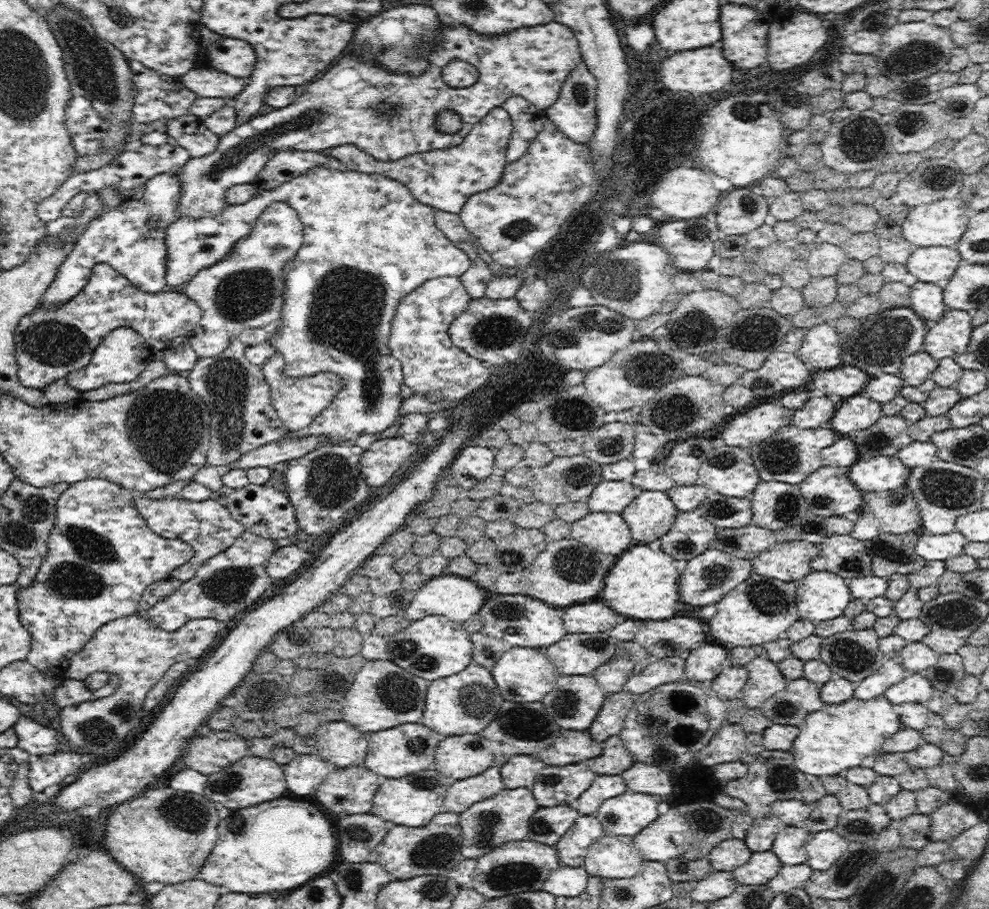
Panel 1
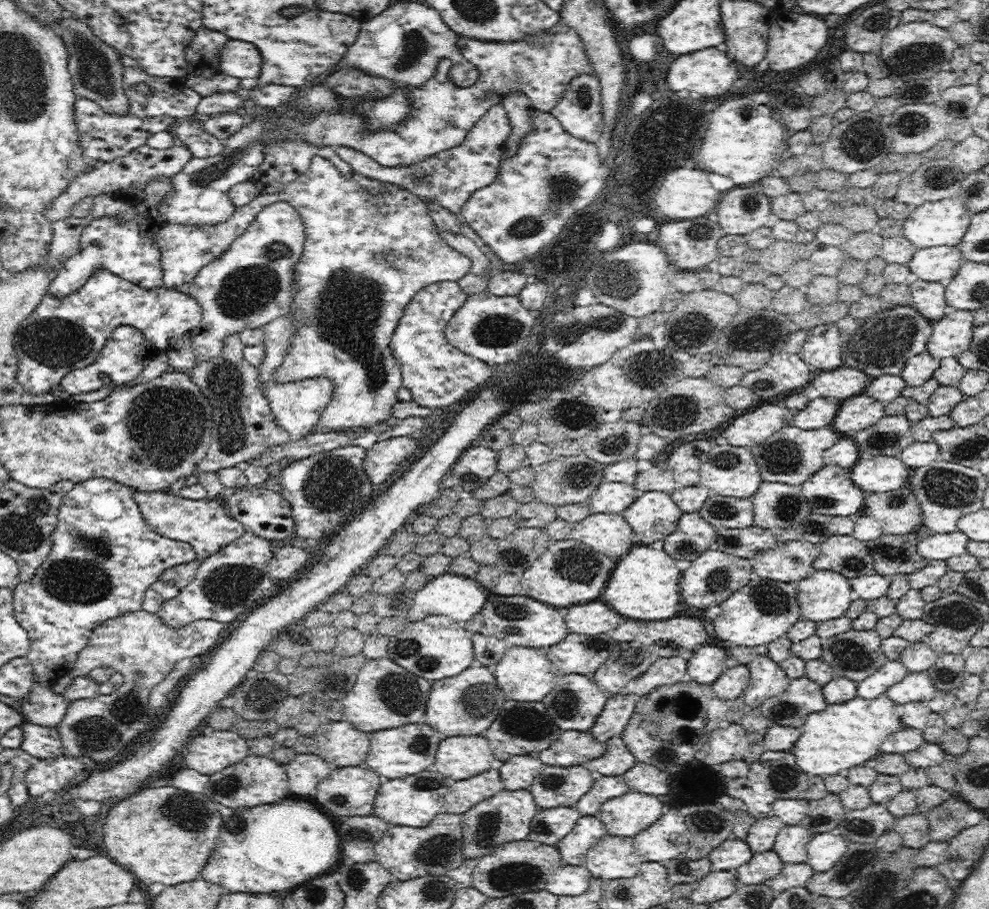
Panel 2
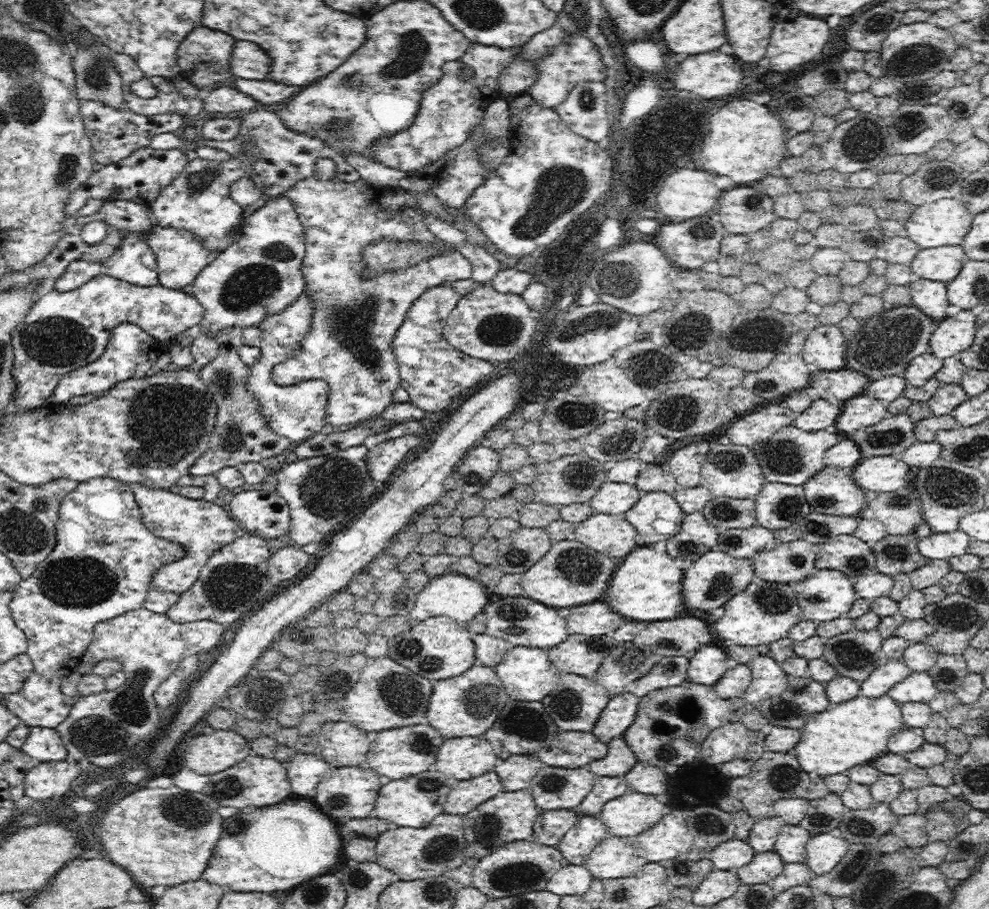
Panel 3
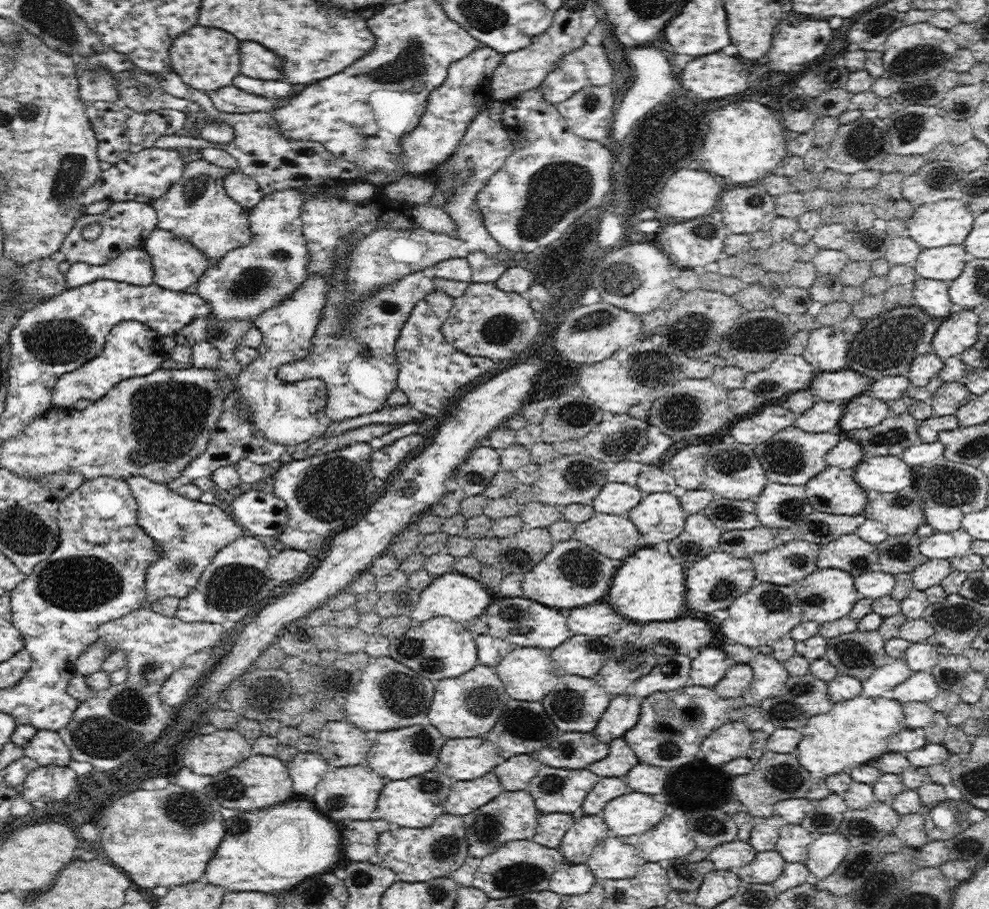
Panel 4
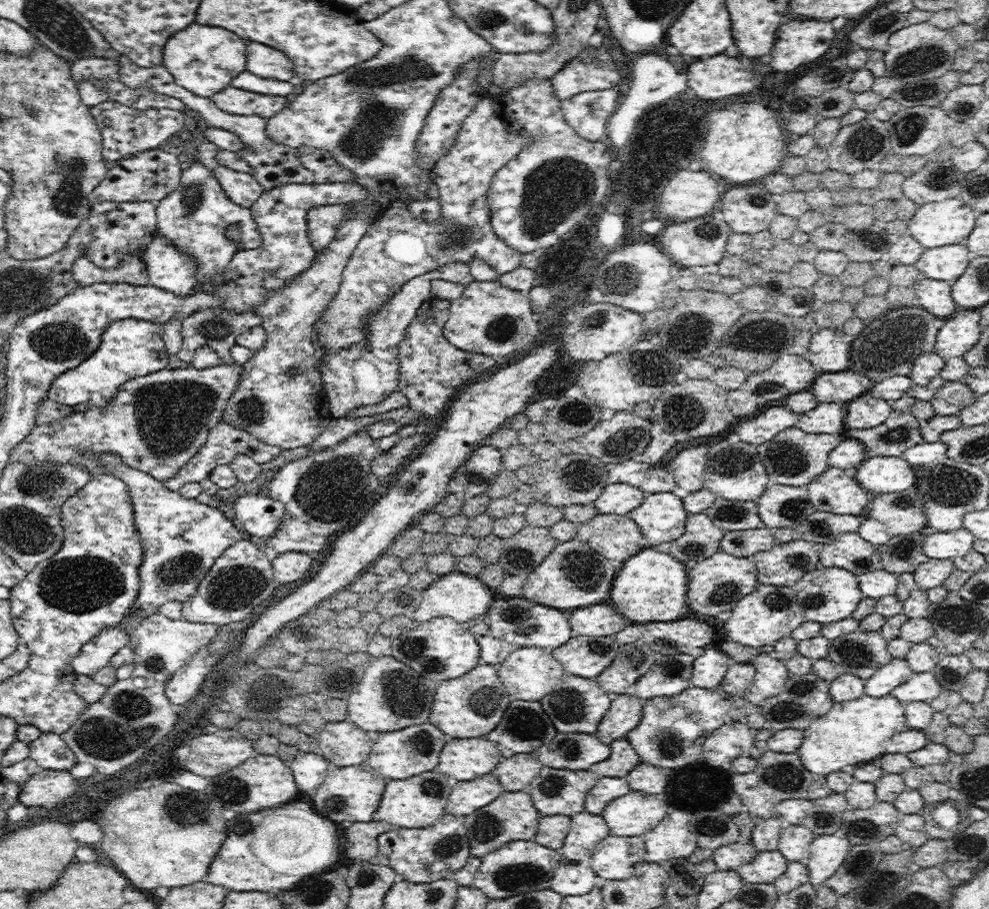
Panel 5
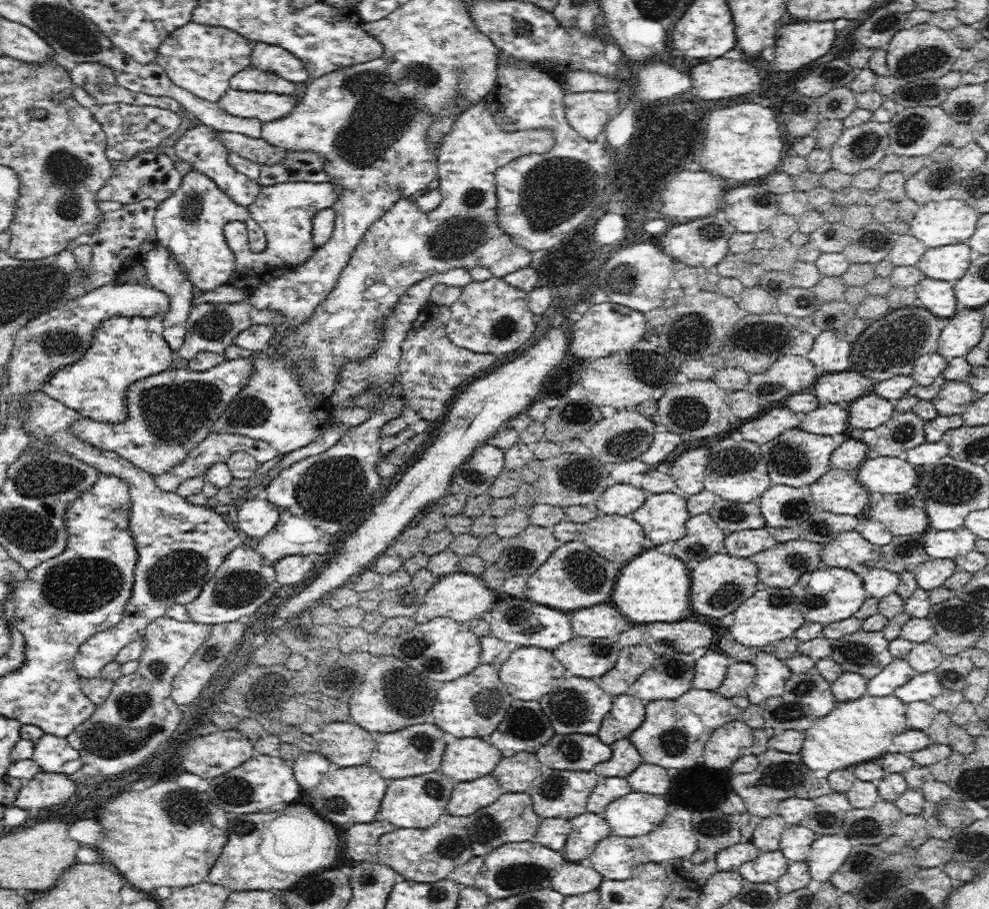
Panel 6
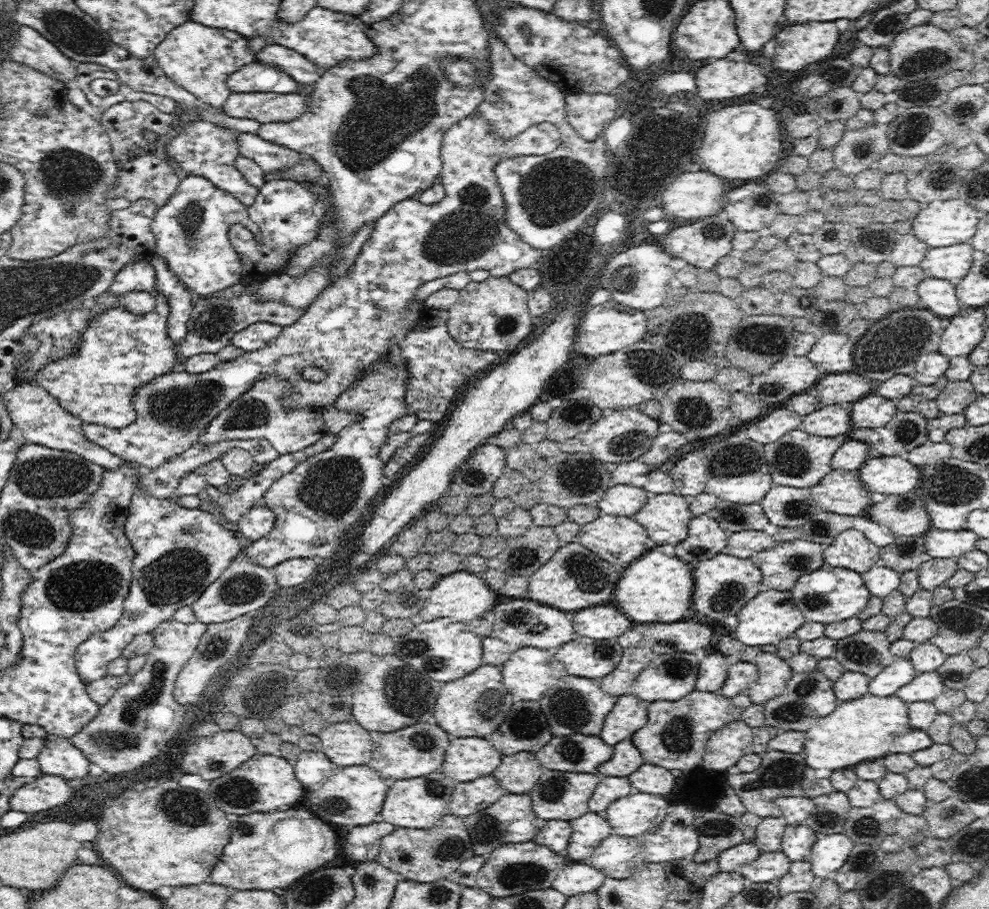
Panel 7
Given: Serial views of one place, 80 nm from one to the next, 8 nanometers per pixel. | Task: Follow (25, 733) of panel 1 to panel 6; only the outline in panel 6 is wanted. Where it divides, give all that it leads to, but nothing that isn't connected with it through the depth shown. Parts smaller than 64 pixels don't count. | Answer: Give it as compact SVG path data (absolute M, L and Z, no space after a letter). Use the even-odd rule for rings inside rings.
M44 733L34 744L31 756L42 771L74 774L83 766L78 750L72 748L67 737Z

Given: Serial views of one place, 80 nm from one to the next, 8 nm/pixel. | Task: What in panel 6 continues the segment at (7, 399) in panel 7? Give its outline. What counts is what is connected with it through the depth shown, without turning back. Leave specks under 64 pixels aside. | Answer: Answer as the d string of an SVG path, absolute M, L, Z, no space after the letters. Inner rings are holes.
M43 391L32 394L28 403L30 410L25 412L25 429L31 438L47 440L78 460L95 466L99 472L120 477L130 487L129 529L138 551L132 594L122 621L111 630L91 636L80 646L73 662L80 678L97 678L100 670L115 661L124 646L141 639L154 620L167 617L170 607L190 604L200 594L202 586L222 566L224 558L242 544L243 533L235 527L232 519L216 513L214 509L194 504L177 492L160 490L148 471L134 466L118 453L96 448L78 439L70 429L72 422L80 418L73 408L50 398Z

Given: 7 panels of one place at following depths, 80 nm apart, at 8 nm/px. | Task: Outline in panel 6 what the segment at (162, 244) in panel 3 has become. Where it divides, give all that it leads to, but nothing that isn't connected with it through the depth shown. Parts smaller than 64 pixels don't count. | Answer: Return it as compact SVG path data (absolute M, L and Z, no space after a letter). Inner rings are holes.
M157 243L154 248L150 248L141 263L144 265L144 268L146 268L150 286L156 290L165 292L169 296L169 309L163 320L163 335L166 341L168 341L172 352L178 352L184 342L188 314L190 314L190 310L193 307L192 300L194 299L194 292L192 292L192 290L194 290L194 285L190 283L190 280L186 277L186 273L182 273L174 257L169 254L160 243Z

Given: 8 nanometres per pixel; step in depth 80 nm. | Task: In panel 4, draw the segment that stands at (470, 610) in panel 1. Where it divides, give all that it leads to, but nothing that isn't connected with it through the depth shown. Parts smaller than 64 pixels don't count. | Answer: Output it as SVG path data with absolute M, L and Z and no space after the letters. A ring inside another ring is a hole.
M454 570L439 577L432 577L430 584L420 592L419 601L412 612L414 622L422 623L434 617L450 617L458 623L467 623L473 618L483 617L490 598L489 593L475 577L469 577Z

